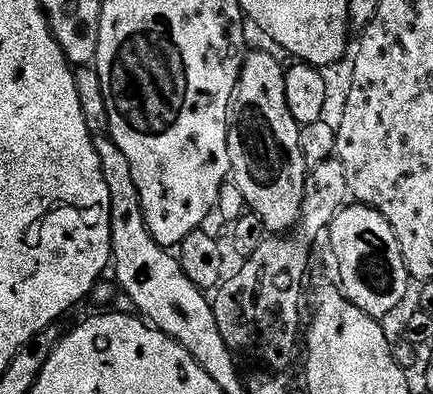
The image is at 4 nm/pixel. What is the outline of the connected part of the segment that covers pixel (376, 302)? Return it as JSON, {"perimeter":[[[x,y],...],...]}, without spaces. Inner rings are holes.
{"perimeter":[[[359,204],[345,205],[328,227],[326,242],[327,238],[336,257],[336,270],[340,273],[338,282],[344,296],[362,308],[362,312],[383,316],[409,297],[410,275],[406,260],[402,260],[398,236],[394,236],[394,228],[390,228],[388,221],[377,210]]]}

